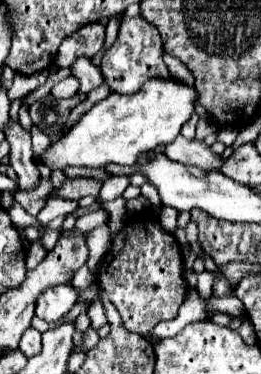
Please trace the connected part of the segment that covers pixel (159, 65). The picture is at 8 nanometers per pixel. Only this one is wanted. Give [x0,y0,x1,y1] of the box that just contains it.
[100,17,170,93]

